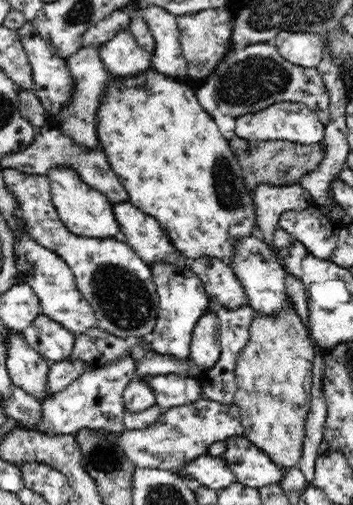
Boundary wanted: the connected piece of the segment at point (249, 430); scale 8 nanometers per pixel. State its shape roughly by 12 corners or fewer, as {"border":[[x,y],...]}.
{"border":[[291,299],[257,314],[237,358],[243,436],[275,465],[302,456],[310,331]]}

